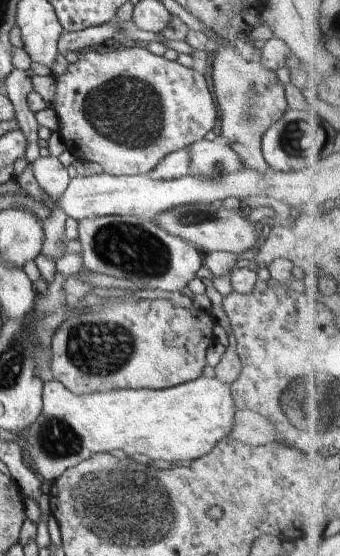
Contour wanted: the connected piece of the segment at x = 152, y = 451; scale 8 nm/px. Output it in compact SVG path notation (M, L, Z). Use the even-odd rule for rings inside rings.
M199 375L195 380L166 389L131 389L118 388L95 391L91 394L73 394L62 382L51 380L42 386L42 409L38 417L19 437L25 441L24 450L31 459L33 471L41 479L56 481L67 469L87 460L97 453L109 453L123 450L125 454L143 454L150 460L195 461L209 454L209 450L224 436L230 434L236 404L230 385Z

